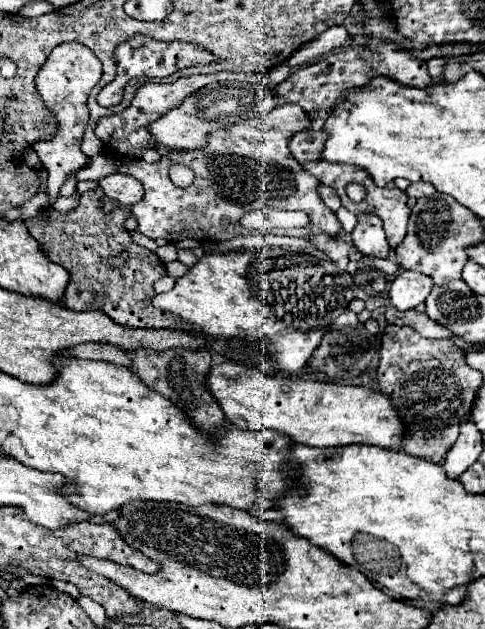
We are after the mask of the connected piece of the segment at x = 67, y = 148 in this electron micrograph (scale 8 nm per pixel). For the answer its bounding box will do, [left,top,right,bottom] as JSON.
[34,42,100,204]

